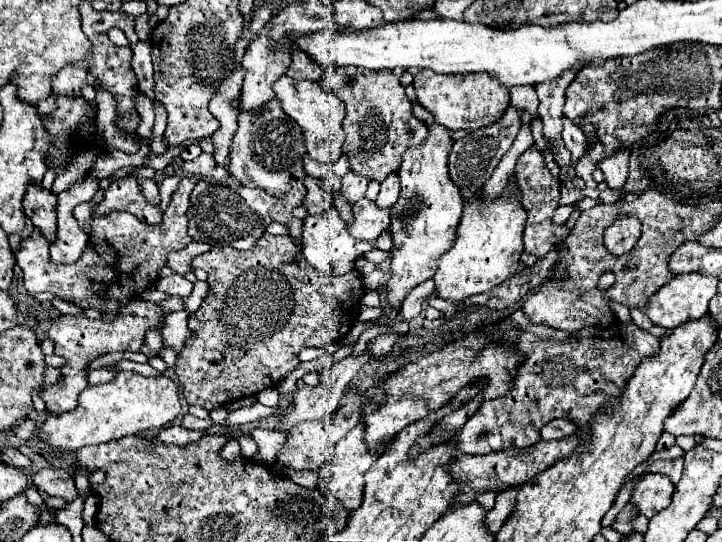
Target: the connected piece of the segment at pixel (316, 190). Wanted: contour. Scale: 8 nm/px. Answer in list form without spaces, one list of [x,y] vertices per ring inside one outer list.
[[[308,176],[304,180],[306,188],[308,188],[308,194],[304,198],[304,204],[306,204],[306,210],[308,214],[318,214],[318,212],[324,212],[326,208],[332,206],[332,200],[334,196],[330,194],[330,190],[326,190],[322,184],[320,184],[320,178],[316,176]]]

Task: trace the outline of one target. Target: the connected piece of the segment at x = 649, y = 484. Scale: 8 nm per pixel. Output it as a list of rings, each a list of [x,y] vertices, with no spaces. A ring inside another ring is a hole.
[[[646,474],[646,476],[638,482],[638,486],[634,488],[630,500],[638,506],[638,514],[644,514],[646,518],[652,518],[656,512],[664,510],[664,508],[670,504],[670,496],[674,494],[674,488],[676,488],[676,486],[670,482],[668,476],[664,476],[664,474]]]

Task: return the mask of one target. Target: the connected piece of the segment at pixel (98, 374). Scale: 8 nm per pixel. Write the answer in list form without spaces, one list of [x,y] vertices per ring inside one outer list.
[[[108,366],[108,368],[98,368],[98,370],[92,370],[88,374],[88,384],[104,384],[104,382],[110,382],[114,378],[114,368]]]

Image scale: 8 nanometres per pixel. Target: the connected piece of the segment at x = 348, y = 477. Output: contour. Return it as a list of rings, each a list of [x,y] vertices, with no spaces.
[[[358,422],[340,442],[336,448],[334,458],[320,468],[320,478],[318,478],[318,488],[330,498],[336,498],[342,502],[342,506],[356,510],[362,502],[362,492],[364,492],[364,474],[369,471],[372,464],[376,462],[386,446],[384,442],[376,444],[374,452],[364,444],[364,422]]]

